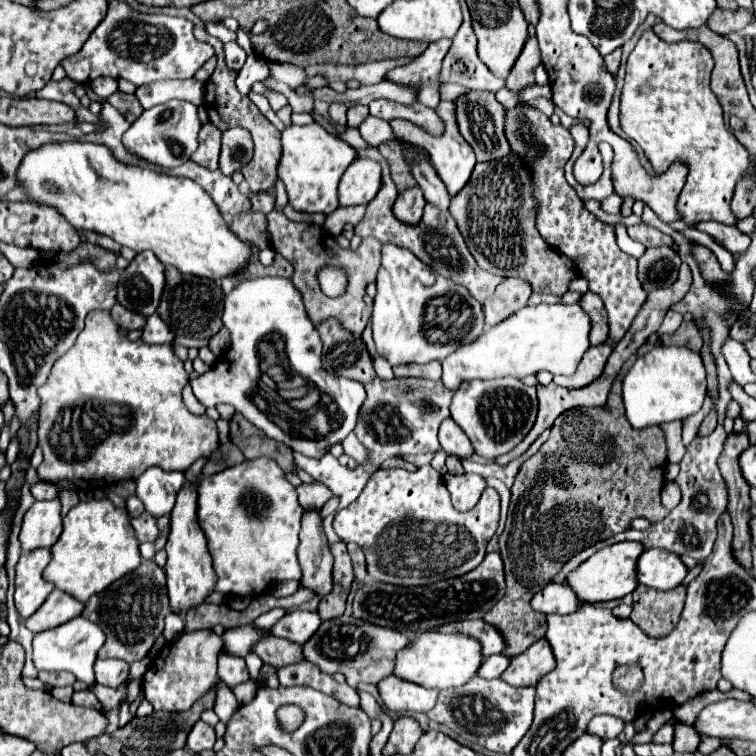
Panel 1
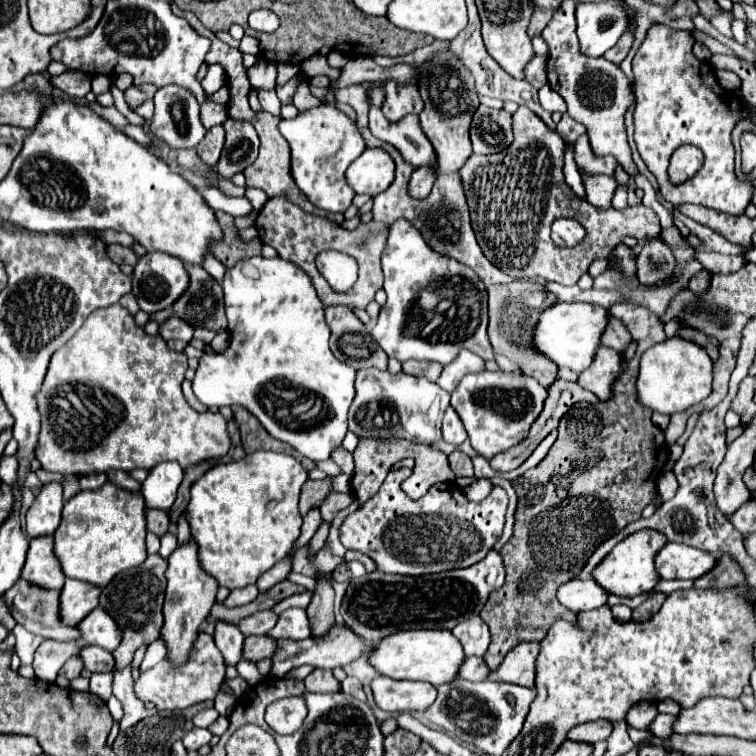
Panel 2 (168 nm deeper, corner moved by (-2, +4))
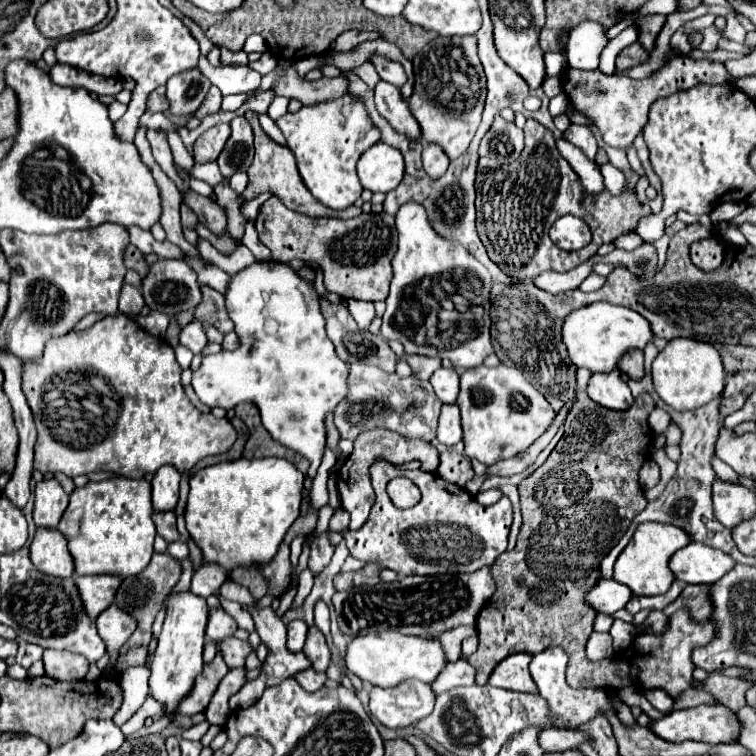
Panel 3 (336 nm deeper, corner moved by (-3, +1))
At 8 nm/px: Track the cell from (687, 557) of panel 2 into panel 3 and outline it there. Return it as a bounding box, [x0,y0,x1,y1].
[670,543,736,585]

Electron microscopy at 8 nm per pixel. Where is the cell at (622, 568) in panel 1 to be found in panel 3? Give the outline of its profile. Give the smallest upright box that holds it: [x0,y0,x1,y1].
[614,523,690,597]

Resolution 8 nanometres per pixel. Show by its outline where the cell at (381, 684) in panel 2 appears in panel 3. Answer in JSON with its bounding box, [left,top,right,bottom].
[370,679,434,729]

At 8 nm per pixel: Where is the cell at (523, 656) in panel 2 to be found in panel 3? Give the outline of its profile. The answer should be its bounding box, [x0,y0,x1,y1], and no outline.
[488,653,538,693]

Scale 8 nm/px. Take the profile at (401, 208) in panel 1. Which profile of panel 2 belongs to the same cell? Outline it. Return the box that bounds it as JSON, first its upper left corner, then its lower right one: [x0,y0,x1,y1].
[407,168,435,200]

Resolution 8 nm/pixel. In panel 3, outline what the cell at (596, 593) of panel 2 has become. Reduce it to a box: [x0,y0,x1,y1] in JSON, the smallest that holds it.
[588,579,632,613]

